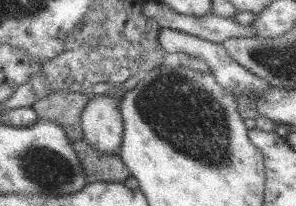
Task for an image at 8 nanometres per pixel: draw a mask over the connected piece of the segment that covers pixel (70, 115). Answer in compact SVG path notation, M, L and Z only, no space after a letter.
M63 91L46 96L34 103L33 109L39 118L50 119L65 127L73 142L85 140L82 115L92 95L82 92Z

